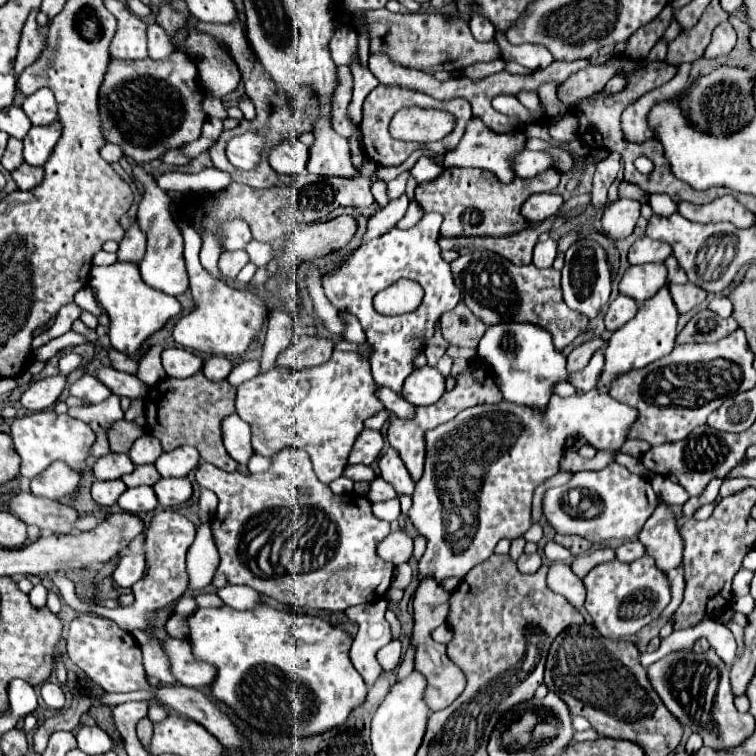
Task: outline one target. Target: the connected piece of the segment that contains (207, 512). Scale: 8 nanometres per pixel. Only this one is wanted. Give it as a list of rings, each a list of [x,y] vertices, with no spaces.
[[[203,489],[201,491],[201,499],[199,499],[199,517],[201,517],[201,523],[203,521],[211,521],[213,513],[217,511],[217,495],[209,489]]]

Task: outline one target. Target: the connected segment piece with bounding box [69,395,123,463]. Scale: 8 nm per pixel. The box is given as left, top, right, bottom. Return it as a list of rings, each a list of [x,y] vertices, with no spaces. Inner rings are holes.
[[[111,395],[107,401],[101,401],[97,405],[89,405],[89,407],[71,407],[69,415],[75,419],[85,421],[95,433],[97,433],[97,443],[93,445],[93,457],[91,463],[109,453],[109,443],[107,443],[107,429],[111,427],[111,423],[123,419],[123,409],[119,405],[119,397]]]

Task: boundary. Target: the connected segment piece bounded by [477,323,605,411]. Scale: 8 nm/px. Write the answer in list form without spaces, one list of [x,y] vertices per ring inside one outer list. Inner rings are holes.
[[[515,323],[489,327],[479,343],[477,355],[495,375],[495,383],[499,385],[499,391],[505,401],[525,405],[535,411],[545,411],[545,407],[553,395],[553,387],[559,381],[567,381],[581,391],[595,389],[595,385],[599,381],[599,373],[605,363],[603,353],[597,351],[583,371],[569,373],[565,367],[567,361],[565,361],[563,353],[559,353],[553,347],[551,335],[547,331],[543,331],[537,325],[515,325]]]

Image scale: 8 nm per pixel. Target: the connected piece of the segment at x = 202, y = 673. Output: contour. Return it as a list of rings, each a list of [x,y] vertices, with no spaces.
[[[167,639],[163,641],[163,649],[167,651],[171,661],[171,671],[181,685],[201,689],[209,687],[211,679],[215,679],[215,665],[207,665],[205,661],[195,661],[189,641]]]

